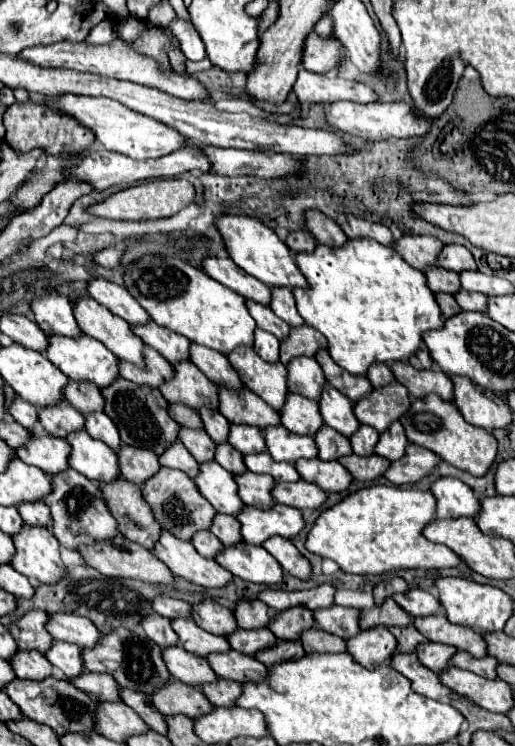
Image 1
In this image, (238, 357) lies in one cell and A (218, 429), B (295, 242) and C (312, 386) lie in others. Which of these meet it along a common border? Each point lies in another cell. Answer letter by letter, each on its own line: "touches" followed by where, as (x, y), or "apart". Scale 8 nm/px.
A: apart
B: apart
C: touches (286, 378)

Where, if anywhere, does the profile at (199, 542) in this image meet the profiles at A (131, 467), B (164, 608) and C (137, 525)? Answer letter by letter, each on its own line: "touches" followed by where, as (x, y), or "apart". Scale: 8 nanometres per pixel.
A: apart
B: apart
C: apart

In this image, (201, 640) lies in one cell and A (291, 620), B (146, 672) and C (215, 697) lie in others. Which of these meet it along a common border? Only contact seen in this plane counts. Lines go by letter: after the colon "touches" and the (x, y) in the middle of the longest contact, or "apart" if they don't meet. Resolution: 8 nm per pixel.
A: apart
B: apart
C: apart

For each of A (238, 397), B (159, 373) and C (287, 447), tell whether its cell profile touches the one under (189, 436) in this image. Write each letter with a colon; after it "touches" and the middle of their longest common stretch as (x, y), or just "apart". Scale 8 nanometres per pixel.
A: apart
B: apart
C: apart

